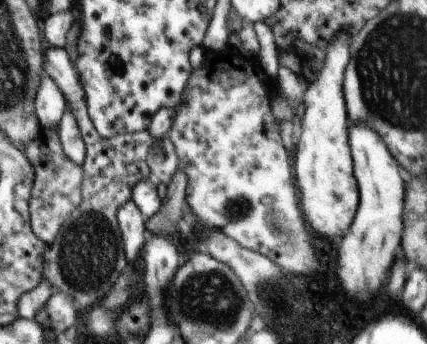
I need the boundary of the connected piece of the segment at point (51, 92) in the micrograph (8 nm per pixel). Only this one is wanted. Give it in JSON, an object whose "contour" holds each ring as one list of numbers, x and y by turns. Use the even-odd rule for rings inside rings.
{"contour":[[43,76,39,82,39,88,35,92,34,99,35,116,39,124,49,130,58,130,58,124,65,109,65,102,57,86,47,76]]}

